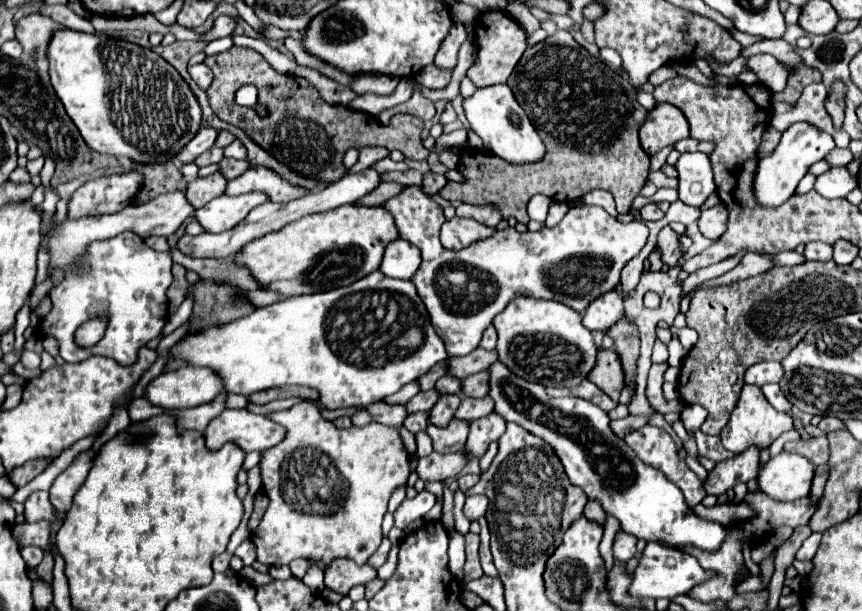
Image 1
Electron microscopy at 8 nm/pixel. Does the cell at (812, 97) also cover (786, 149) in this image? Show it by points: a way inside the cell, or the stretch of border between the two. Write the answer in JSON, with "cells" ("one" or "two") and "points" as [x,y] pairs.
{"cells":"two","points":[[782,131],[785,131],[795,122],[805,121],[816,126],[819,130],[836,136]]}

